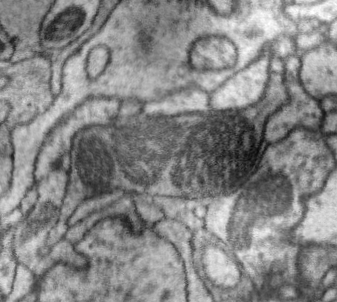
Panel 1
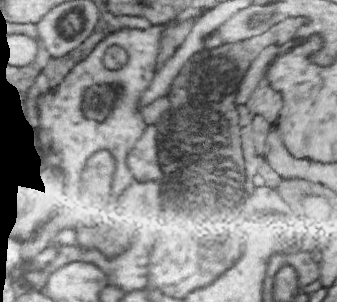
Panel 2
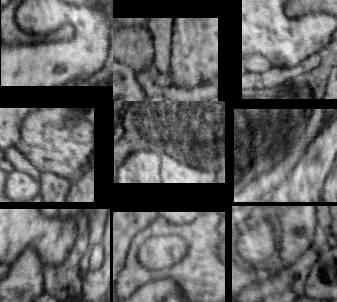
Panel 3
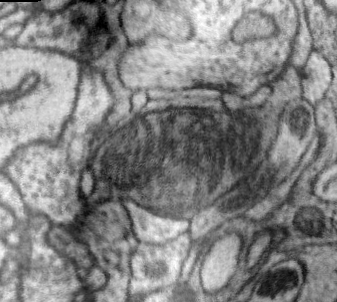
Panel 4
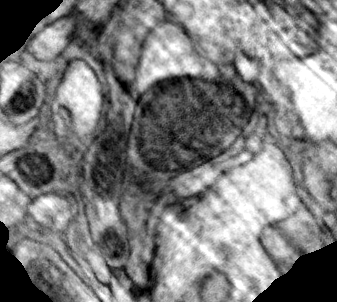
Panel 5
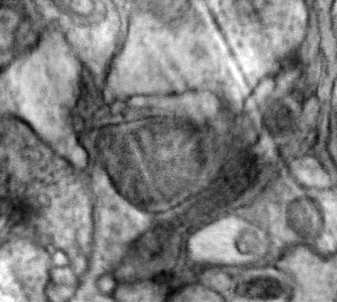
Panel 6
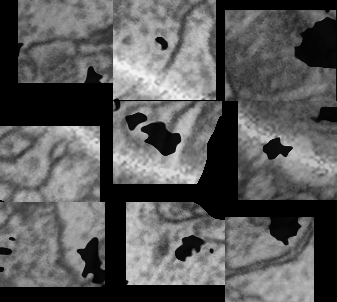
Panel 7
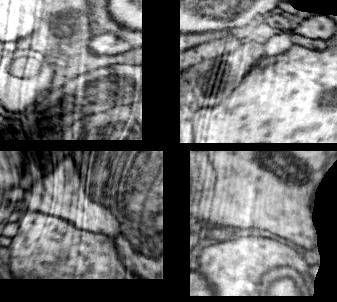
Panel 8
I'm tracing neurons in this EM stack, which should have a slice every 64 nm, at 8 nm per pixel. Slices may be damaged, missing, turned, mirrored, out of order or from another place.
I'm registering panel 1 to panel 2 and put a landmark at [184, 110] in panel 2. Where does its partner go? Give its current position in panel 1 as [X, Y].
[123, 138]

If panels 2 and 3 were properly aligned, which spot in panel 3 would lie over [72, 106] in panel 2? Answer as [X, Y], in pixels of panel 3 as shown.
[255, 273]

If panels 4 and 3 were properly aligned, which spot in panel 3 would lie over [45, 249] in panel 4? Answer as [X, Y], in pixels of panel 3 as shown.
[68, 221]

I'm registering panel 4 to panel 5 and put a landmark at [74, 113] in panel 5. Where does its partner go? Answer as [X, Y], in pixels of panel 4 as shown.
[240, 250]

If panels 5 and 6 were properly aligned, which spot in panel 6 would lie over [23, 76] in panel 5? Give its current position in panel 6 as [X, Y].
[246, 298]

